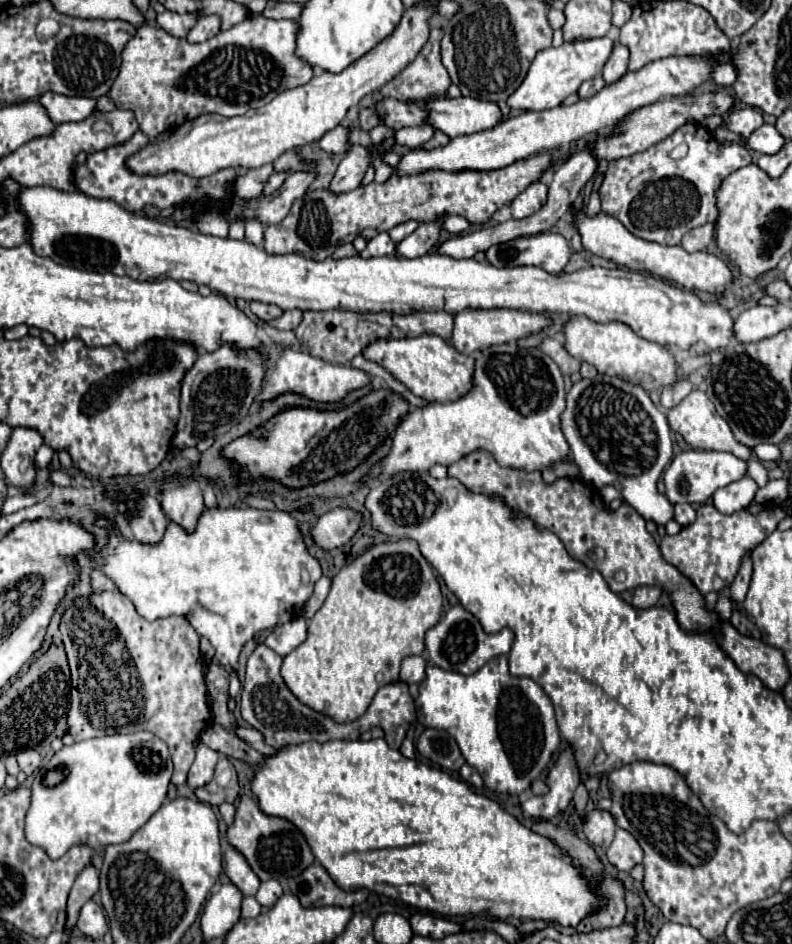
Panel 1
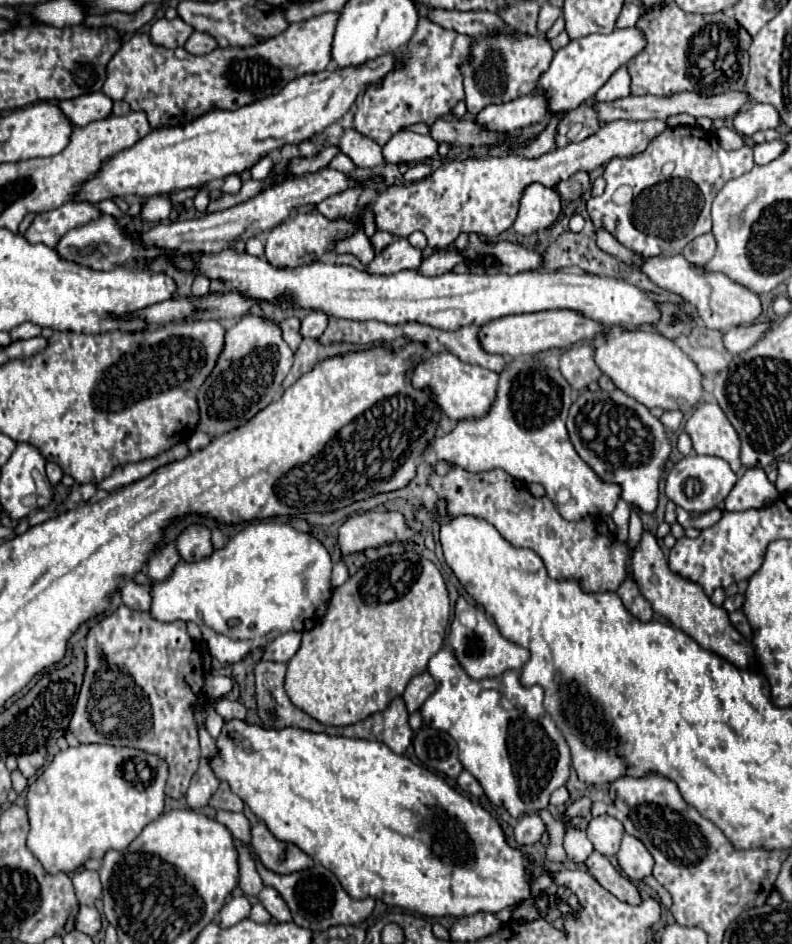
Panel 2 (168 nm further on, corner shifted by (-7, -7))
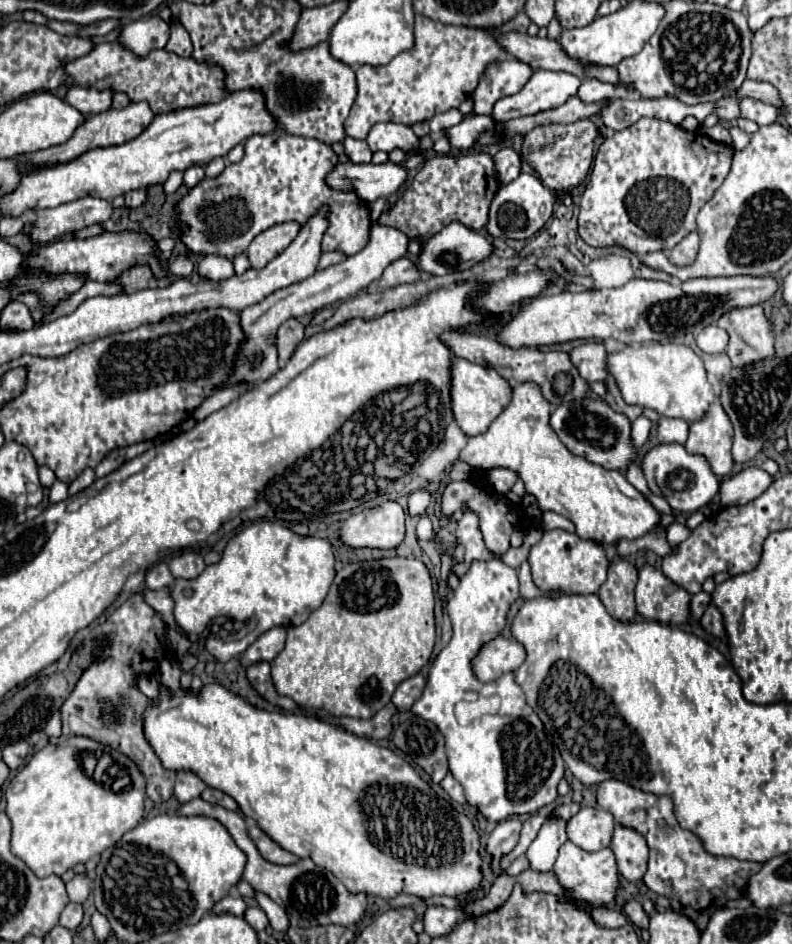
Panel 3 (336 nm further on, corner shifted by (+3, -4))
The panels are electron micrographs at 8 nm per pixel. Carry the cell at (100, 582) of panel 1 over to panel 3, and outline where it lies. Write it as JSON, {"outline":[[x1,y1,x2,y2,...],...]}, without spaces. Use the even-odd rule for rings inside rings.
{"outline":[[169,589,143,591,143,597,155,609,155,613,159,613,159,617,163,617,163,621,169,627,175,627,175,619,173,619,173,599,171,599]]}

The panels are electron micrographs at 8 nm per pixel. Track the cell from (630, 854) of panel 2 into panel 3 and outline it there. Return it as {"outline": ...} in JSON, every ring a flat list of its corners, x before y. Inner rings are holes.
{"outline":[[615,825,611,849,617,857,619,871,627,881,639,881,645,875,649,847,639,831,627,829,623,825]]}

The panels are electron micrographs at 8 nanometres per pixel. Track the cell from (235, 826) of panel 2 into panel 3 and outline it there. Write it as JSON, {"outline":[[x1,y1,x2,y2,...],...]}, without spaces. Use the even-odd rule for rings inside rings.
{"outline":[[193,799,189,803,183,803,177,809,179,815,205,815,205,817,215,817,217,821,221,821,227,831,231,833,231,837,235,839,237,847,247,855,247,865,245,865,245,873,243,879,255,889,261,891,265,895,269,895,277,905,283,903,285,913,289,915,291,927,315,927,315,925,355,925,367,907,367,895,365,893,349,893,345,889,345,885,327,869,315,865,311,859,299,859,293,865,275,865,269,863,267,859,261,857,261,853,257,851,255,843,251,841,251,837,247,835,247,827,245,821,239,813,223,809,221,805,213,805,199,799]]}

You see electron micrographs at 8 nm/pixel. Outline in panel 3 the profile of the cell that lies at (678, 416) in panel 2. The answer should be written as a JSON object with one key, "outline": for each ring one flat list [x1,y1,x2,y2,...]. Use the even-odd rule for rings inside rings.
{"outline":[[637,417,633,423,631,423,631,443,635,445,635,447,641,447,645,441,647,441,647,437,649,437,649,429,651,429,653,425,651,425,651,421,647,419,647,417]]}

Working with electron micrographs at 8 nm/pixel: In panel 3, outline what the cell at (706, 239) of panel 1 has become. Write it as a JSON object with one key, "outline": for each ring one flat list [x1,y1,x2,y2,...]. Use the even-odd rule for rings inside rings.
{"outline":[[693,231,685,239,681,239,669,253,669,261,675,267,689,267,699,251,699,235]]}

